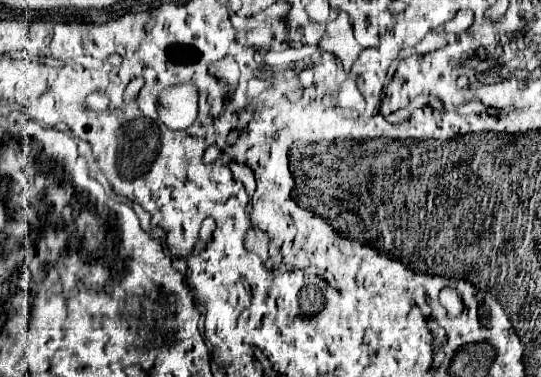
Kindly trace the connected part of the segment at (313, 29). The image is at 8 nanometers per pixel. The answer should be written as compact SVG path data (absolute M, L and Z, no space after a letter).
M306 26L304 28L304 44L319 43L325 34L324 26Z

